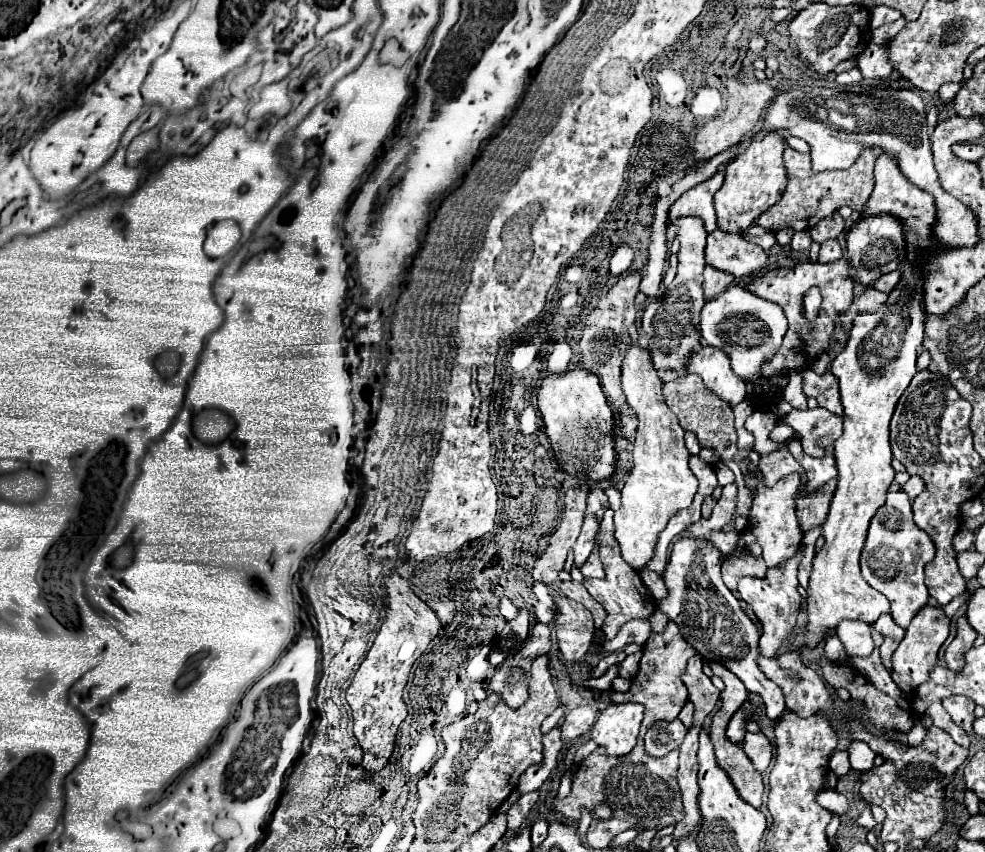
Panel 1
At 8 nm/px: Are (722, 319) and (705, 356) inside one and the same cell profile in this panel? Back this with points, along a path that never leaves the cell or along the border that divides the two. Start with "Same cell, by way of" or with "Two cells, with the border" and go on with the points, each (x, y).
Two cells, with the border (707, 346), (721, 349), (726, 353), (734, 373), (742, 376), (742, 379), (745, 379), (747, 384)

